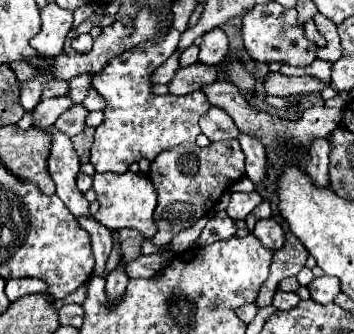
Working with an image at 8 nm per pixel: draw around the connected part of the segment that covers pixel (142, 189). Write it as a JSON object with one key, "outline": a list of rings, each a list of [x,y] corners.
{"outline":[[[123,172],[123,174],[95,174],[93,176],[93,190],[97,192],[97,200],[101,202],[99,212],[95,214],[95,220],[107,226],[109,230],[121,230],[121,228],[135,228],[145,238],[151,238],[157,232],[153,210],[157,206],[157,192],[147,176],[141,176],[139,172]]]}

